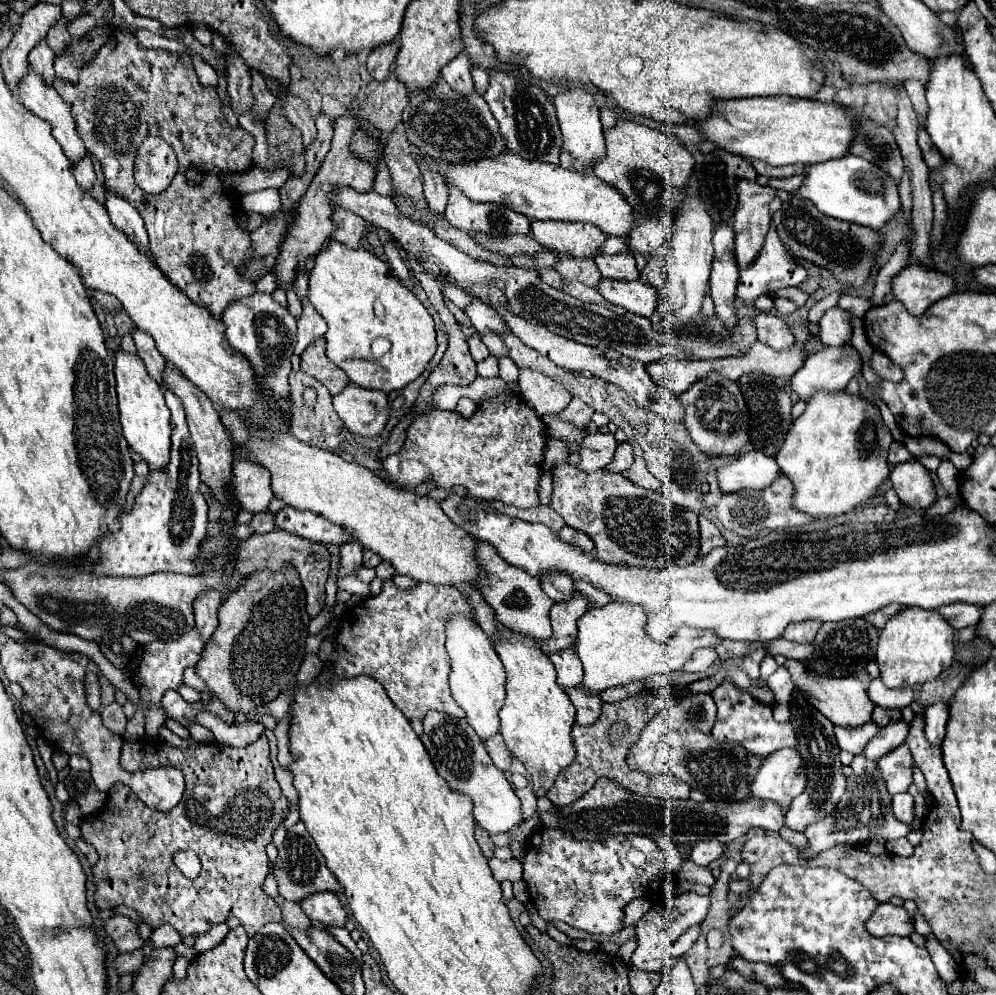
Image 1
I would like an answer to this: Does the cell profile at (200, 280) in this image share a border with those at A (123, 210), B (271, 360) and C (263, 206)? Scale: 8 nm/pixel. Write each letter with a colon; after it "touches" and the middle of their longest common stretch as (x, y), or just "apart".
A: touches (139, 215)
B: touches (236, 299)
C: touches (241, 202)

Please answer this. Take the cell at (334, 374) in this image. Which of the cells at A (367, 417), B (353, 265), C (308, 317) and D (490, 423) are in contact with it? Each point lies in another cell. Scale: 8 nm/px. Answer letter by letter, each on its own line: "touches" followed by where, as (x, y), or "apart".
A: touches (341, 390)
B: touches (332, 361)
C: touches (310, 343)
D: apart

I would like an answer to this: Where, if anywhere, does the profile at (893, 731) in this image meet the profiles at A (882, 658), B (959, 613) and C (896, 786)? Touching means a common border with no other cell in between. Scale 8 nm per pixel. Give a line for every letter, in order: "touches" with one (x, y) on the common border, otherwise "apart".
A: apart
B: apart
C: touches (890, 751)

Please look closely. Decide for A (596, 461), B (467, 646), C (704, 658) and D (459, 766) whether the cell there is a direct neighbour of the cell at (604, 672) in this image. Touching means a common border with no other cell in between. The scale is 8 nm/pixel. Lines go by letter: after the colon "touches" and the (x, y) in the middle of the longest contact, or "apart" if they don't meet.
A: apart
B: apart
C: touches (698, 649)
D: apart

